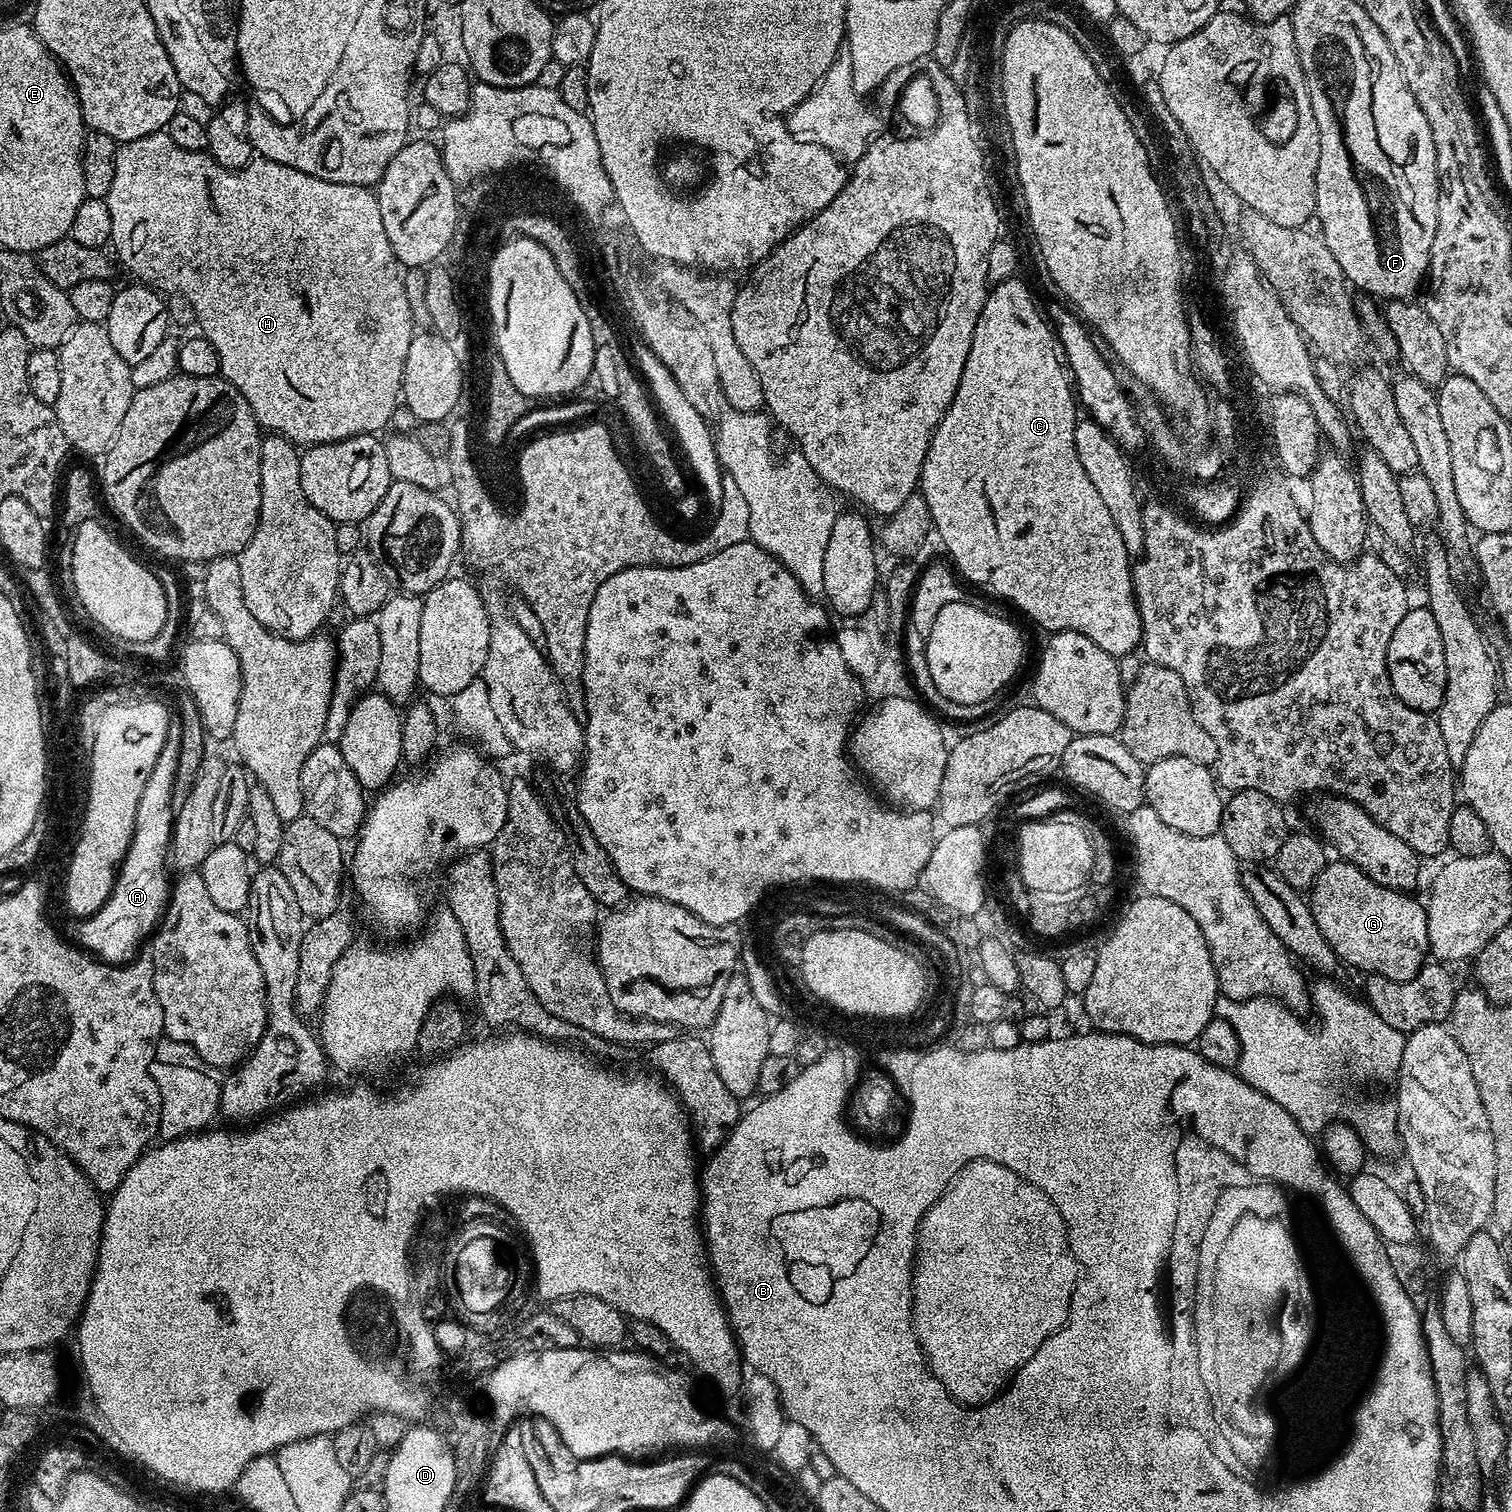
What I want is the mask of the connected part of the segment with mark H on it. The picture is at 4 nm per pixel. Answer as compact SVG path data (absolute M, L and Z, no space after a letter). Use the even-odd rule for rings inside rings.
M167 131L146 134L146 138L134 138L130 142L120 144L116 149L116 165L114 166L114 182L110 182L110 190L107 197L108 209L110 210L110 226L112 227L111 247L116 247L114 256L120 260L133 272L135 279L139 283L148 285L149 288L156 289L161 294L171 294L177 292L182 294L182 298L190 298L190 306L194 306L196 324L205 340L209 340L218 354L220 363L219 375L225 380L229 380L236 389L250 402L250 410L254 418L259 422L261 429L277 436L285 436L297 446L311 446L314 444L329 444L335 440L345 440L351 436L362 436L365 434L379 433L379 428L387 429L391 414L402 400L402 389L404 386L404 367L406 366L406 354L410 350L411 338L408 336L408 308L404 301L403 287L400 286L399 276L396 270L401 262L394 254L390 246L390 238L386 238L386 226L382 226L382 210L378 210L378 198L371 187L363 188L353 184L339 184L338 182L326 182L322 178L314 178L310 174L302 174L302 170L294 170L290 166L282 166L282 162L265 160L263 158L253 158L248 165L240 168L237 172L226 170L218 166L207 151L195 152L194 150L182 150L182 146L174 146L174 138L170 138Z

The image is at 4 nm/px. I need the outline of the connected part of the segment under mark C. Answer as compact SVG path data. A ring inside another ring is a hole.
M1020 278L1004 280L995 285L984 299L980 317L974 326L970 354L962 370L962 382L942 422L932 431L932 441L928 447L926 462L922 466L918 492L924 497L930 510L935 535L940 535L940 540L948 551L947 559L969 585L985 584L994 595L1009 600L1018 611L1025 612L1038 627L1045 628L1045 633L1077 632L1090 638L1090 642L1102 646L1106 654L1119 658L1141 647L1142 622L1140 612L1136 609L1136 595L1132 589L1132 564L1126 546L1122 546L1122 534L1118 534L1118 526L1114 526L1114 518L1110 518L1110 510L1106 510L1098 490L1094 490L1094 482L1090 482L1086 469L1078 459L1078 450L1074 450L1074 430L1078 419L1076 410L1078 411L1078 404L1074 399L1074 388L1062 363L1057 339L1049 321L1042 315L1041 309L1040 312L1036 309L1031 290Z

